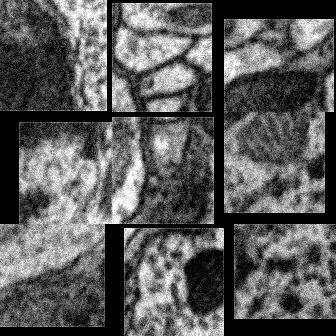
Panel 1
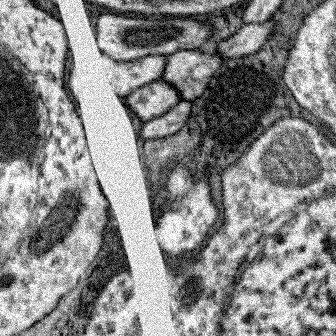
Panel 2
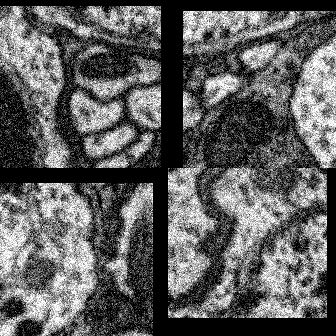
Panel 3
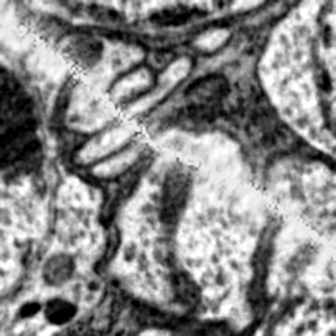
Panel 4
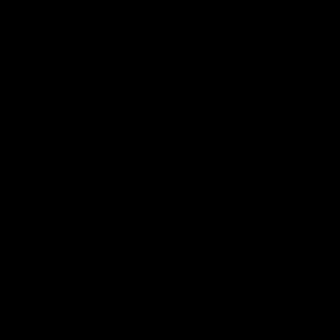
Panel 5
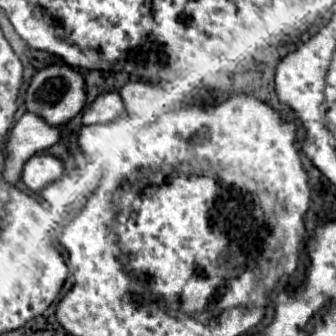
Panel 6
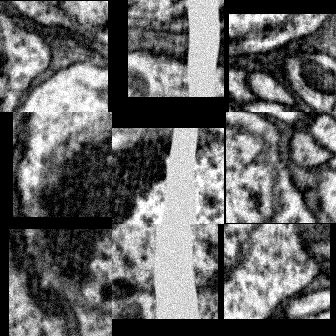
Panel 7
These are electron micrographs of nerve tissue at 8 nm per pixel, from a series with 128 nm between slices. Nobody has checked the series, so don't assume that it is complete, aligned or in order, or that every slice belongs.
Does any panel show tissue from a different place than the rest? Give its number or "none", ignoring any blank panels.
none

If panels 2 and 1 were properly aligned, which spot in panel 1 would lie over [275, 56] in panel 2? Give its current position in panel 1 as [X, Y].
[301, 62]

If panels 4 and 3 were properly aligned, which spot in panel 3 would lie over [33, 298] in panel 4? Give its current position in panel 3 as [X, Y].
[0, 313]

